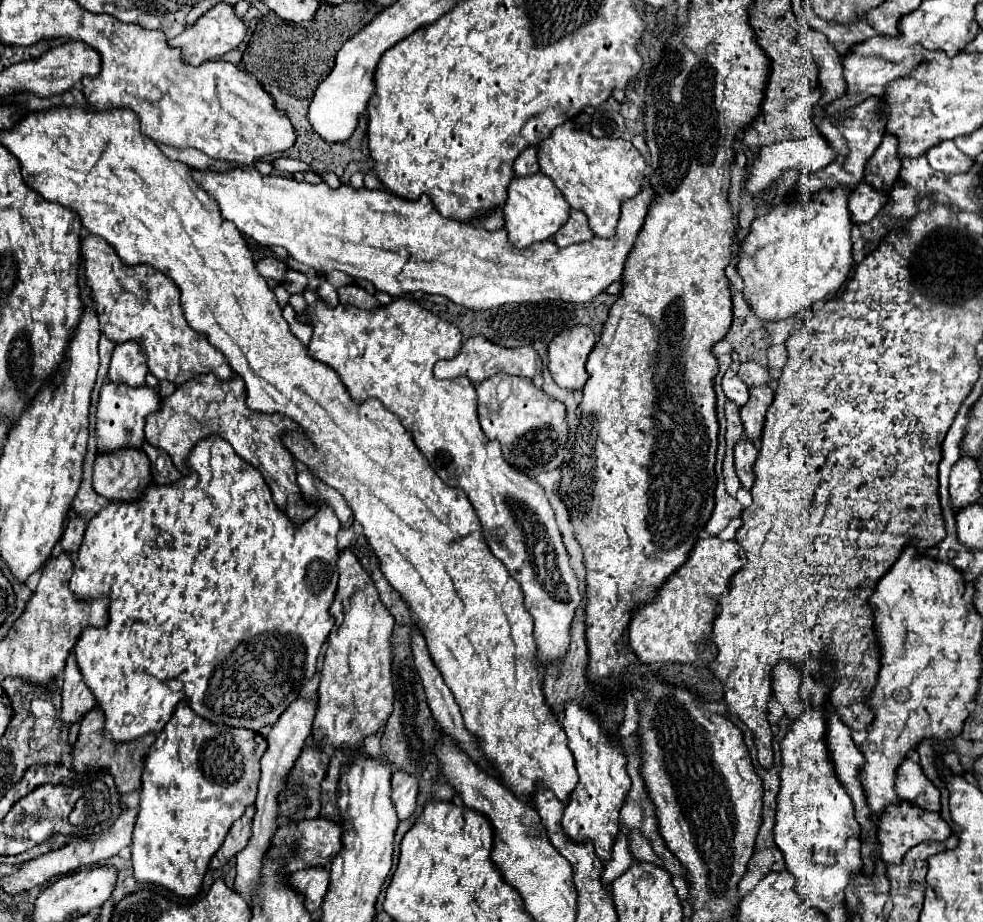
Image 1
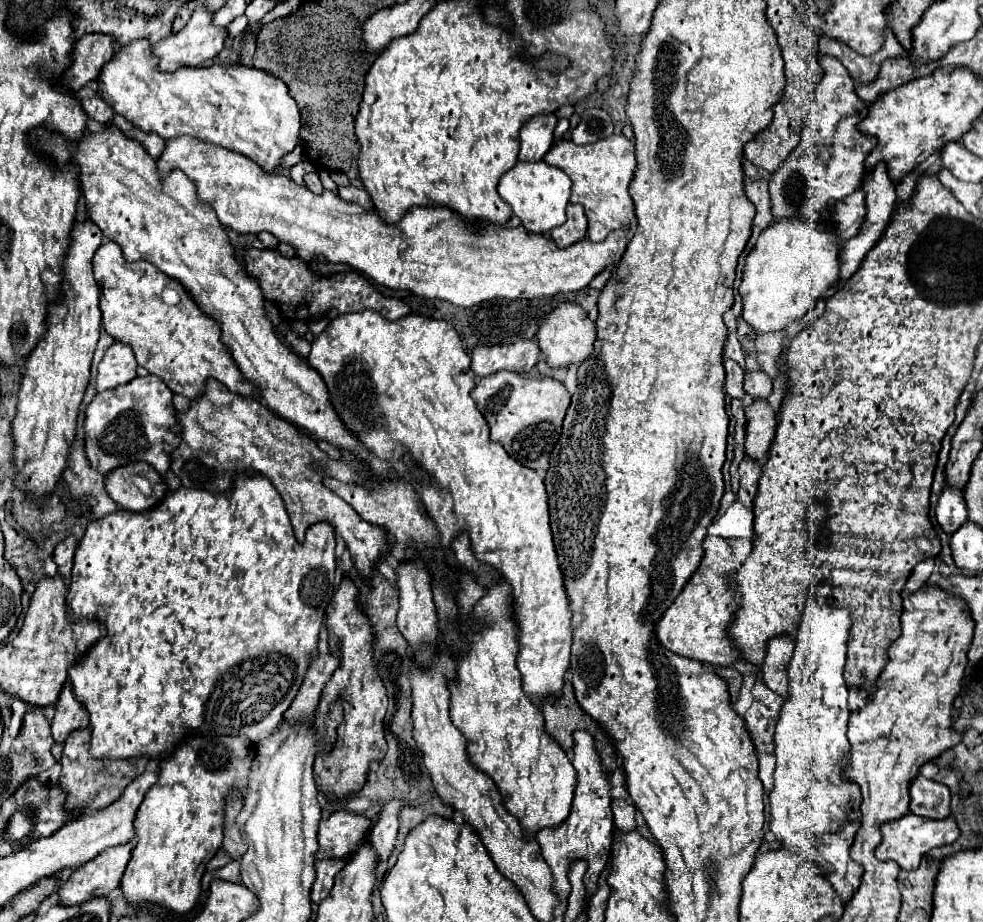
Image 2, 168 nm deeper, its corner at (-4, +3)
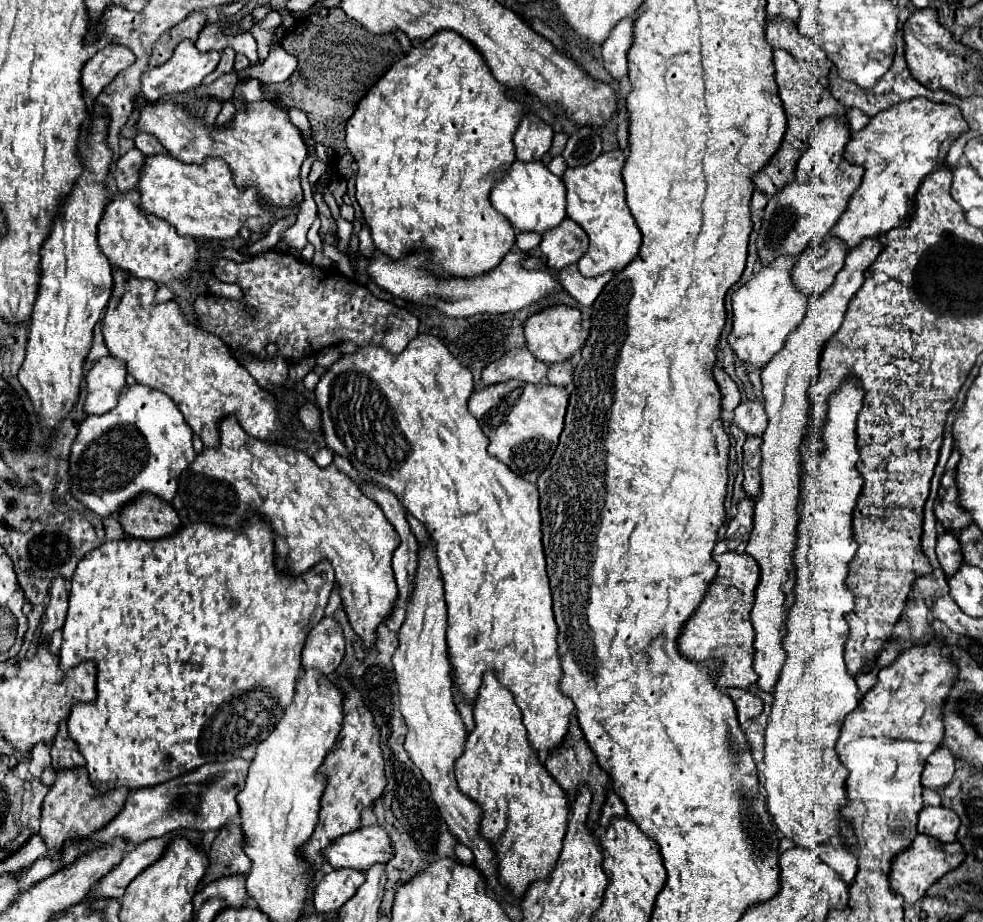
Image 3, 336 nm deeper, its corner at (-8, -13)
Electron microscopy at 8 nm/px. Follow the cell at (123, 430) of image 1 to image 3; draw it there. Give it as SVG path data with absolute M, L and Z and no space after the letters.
M143 384L123 386L119 402L113 410L101 416L87 416L79 426L79 434L69 454L69 492L101 518L117 514L123 506L127 506L143 492L151 492L161 500L171 502L177 494L177 482L181 472L193 460L193 432L189 424L183 420L181 412L175 408L173 400L163 396L163 392L147 388Z

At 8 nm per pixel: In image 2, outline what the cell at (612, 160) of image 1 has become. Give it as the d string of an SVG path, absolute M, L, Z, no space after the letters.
M613 134L595 144L571 144L561 138L553 144L553 148L543 158L549 166L563 170L571 180L571 202L581 204L589 218L587 238L593 242L603 242L609 232L631 224L635 218L633 200L629 194L629 184L633 180L633 172L637 168L635 160L635 142L627 140L623 134Z

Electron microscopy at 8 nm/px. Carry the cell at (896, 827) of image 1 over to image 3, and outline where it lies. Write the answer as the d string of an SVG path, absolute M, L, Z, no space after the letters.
M919 834L913 844L909 846L909 850L901 852L891 866L891 888L895 890L895 894L903 896L903 900L907 904L915 904L917 900L921 900L927 894L927 888L941 876L945 876L947 872L951 872L955 866L959 866L965 860L965 852L961 848L959 842L953 844L937 844L935 838L929 838L925 834Z

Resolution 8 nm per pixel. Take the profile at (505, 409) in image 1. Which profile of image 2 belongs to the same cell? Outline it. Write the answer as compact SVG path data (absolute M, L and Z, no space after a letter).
M499 370L487 378L481 378L471 396L491 428L493 442L499 442L519 464L533 470L547 470L549 456L561 436L571 400L561 382L541 376L539 372L517 374Z

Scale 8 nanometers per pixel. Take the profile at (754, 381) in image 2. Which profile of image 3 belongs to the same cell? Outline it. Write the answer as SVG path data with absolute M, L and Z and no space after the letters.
M745 400L733 410L733 414L735 414L733 424L739 426L747 436L763 436L767 428L767 414L761 402Z

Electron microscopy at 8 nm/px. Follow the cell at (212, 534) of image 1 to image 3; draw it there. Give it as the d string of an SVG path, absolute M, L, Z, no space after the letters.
M253 514L249 522L239 526L237 530L221 530L211 524L189 524L177 530L177 534L161 538L161 540L111 540L91 550L81 558L77 570L71 578L69 592L69 612L63 626L63 644L59 652L59 668L69 670L79 666L81 662L95 662L97 666L97 700L87 704L77 704L71 710L67 720L69 736L75 740L79 752L85 759L85 768L89 780L99 792L109 792L111 788L125 786L129 790L153 788L177 776L183 776L215 758L243 758L253 760L255 748L267 734L273 730L277 720L283 716L285 706L291 702L295 694L295 682L301 674L301 648L313 624L323 618L323 610L327 606L329 594L335 586L333 568L327 560L319 562L311 576L287 576L275 570L275 552L273 552L273 532L267 522L259 514Z

